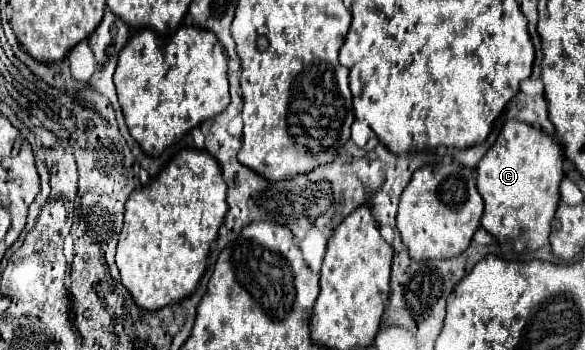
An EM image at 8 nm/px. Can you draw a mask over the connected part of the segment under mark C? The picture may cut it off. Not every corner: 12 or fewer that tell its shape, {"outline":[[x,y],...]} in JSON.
{"outline":[[507,120],[477,166],[481,226],[517,252],[549,242],[563,150]]}

